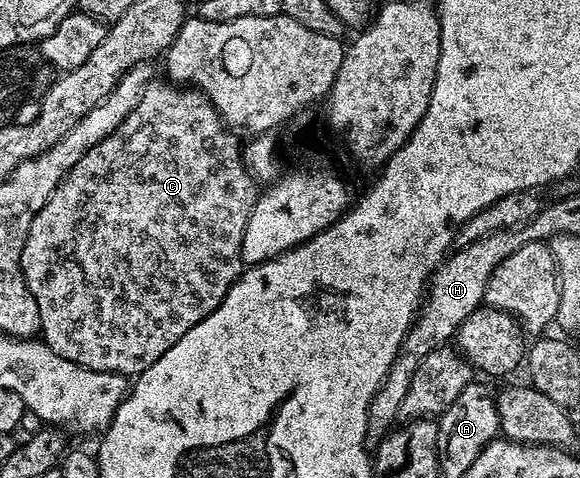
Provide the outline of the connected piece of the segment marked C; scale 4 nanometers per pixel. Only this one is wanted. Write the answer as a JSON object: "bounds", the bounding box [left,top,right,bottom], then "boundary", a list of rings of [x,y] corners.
{"bounds":[22,82,260,378],"boundary":[[[151,82],[128,118],[124,118],[124,122],[120,122],[112,134],[108,134],[82,155],[76,166],[66,171],[66,177],[58,183],[48,202],[44,202],[42,209],[32,218],[22,251],[22,273],[40,310],[40,336],[44,343],[56,354],[60,354],[60,358],[68,358],[68,362],[76,362],[97,372],[115,372],[127,378],[137,377],[138,373],[148,370],[148,366],[172,350],[172,346],[176,346],[176,342],[180,342],[180,338],[184,338],[192,326],[208,318],[208,314],[215,312],[220,302],[224,302],[228,290],[244,271],[241,257],[244,226],[248,226],[254,201],[260,195],[258,190],[254,190],[254,177],[243,163],[244,156],[240,144],[238,148],[237,138],[233,136],[235,133],[224,126],[213,102],[193,86],[165,83]]]}

